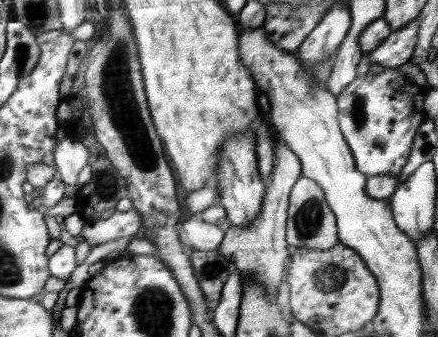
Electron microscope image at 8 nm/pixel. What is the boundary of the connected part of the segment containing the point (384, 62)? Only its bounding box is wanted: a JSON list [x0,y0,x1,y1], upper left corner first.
[369,19,420,67]

